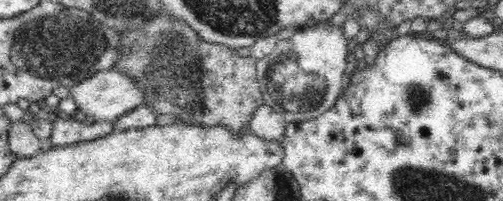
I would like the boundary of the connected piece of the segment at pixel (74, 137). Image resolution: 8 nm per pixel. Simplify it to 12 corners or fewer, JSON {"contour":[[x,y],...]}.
{"contour":[[58,115],[52,144],[68,146],[115,129],[115,121],[92,125]]}

